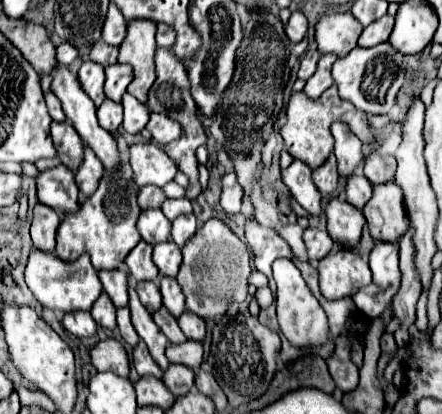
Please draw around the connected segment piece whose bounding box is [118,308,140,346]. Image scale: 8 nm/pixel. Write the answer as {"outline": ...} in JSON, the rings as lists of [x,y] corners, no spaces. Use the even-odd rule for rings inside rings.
{"outline":[[[118,308],[118,330],[120,330],[122,338],[124,338],[130,346],[136,346],[136,344],[138,344],[140,336],[136,334],[136,330],[134,330],[134,326],[132,326],[132,322],[130,322],[130,312],[128,312],[128,308]]]}

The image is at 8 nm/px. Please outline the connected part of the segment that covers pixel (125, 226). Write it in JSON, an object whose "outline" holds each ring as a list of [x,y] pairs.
{"outline":[[[128,162],[120,168],[118,174],[104,174],[98,190],[82,202],[82,208],[74,214],[64,216],[58,228],[56,256],[64,262],[74,262],[82,254],[88,254],[96,270],[116,270],[128,256],[128,252],[140,242],[136,230],[136,220],[140,216],[140,206],[136,202],[138,188],[130,184],[130,166]]]}

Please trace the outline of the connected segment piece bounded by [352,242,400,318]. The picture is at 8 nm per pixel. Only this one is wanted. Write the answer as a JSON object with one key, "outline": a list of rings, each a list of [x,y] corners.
{"outline":[[[376,242],[370,252],[372,282],[352,296],[358,310],[368,318],[378,318],[400,288],[398,270],[398,244]]]}

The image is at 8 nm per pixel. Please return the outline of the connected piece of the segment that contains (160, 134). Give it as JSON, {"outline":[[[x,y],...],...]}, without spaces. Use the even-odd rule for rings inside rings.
{"outline":[[[152,112],[150,114],[150,122],[148,122],[146,128],[152,132],[152,140],[158,146],[166,146],[168,142],[172,142],[172,140],[182,136],[182,126],[176,120],[164,116],[164,114],[154,114]]]}

